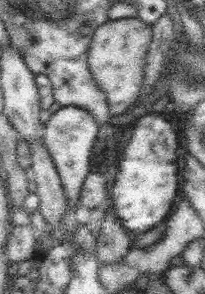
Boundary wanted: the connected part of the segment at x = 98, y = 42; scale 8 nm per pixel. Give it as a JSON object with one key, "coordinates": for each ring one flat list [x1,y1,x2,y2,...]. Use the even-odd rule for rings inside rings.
{"coordinates":[[138,17,109,19,95,29,87,52,88,65,98,87,106,93,112,116,127,112,140,98,140,91,144,85,146,56,152,40,152,33,152,26,140,21]]}

